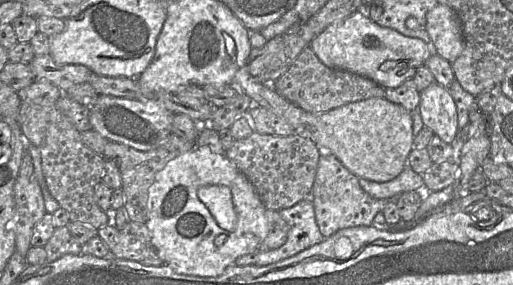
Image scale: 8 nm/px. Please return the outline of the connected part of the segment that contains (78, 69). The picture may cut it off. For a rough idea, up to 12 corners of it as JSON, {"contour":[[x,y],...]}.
{"contour":[[35,56],[36,80],[62,92],[95,75],[80,64],[58,64],[52,56]]}

